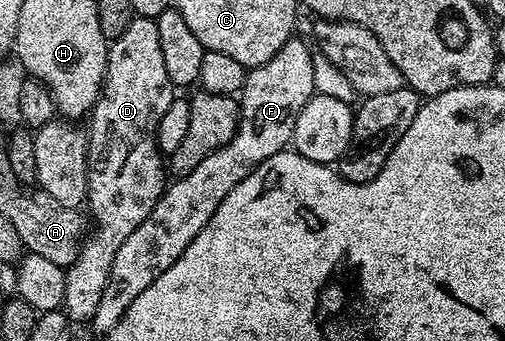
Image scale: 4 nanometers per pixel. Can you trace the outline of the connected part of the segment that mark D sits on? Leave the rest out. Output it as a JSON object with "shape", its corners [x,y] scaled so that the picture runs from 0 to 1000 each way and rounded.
{"shape":[[[263,50],[257,85],[242,97],[242,109],[220,117],[214,141],[214,188],[206,217],[206,258],[198,267],[198,290],[178,328],[182,364],[170,372],[174,387],[174,578],[172,616],[182,616],[182,642],[190,669],[160,710],[150,762],[129,792],[129,877],[123,909],[145,950],[172,950],[194,906],[194,883],[202,883],[202,848],[210,848],[210,824],[218,812],[218,777],[226,777],[226,754],[234,730],[242,730],[242,707],[297,636],[297,613],[313,601],[325,572],[329,478],[309,428],[309,381],[315,355],[345,287],[345,258],[337,226],[329,226],[329,188],[321,182],[321,132],[313,120],[313,73],[307,56]]]}

